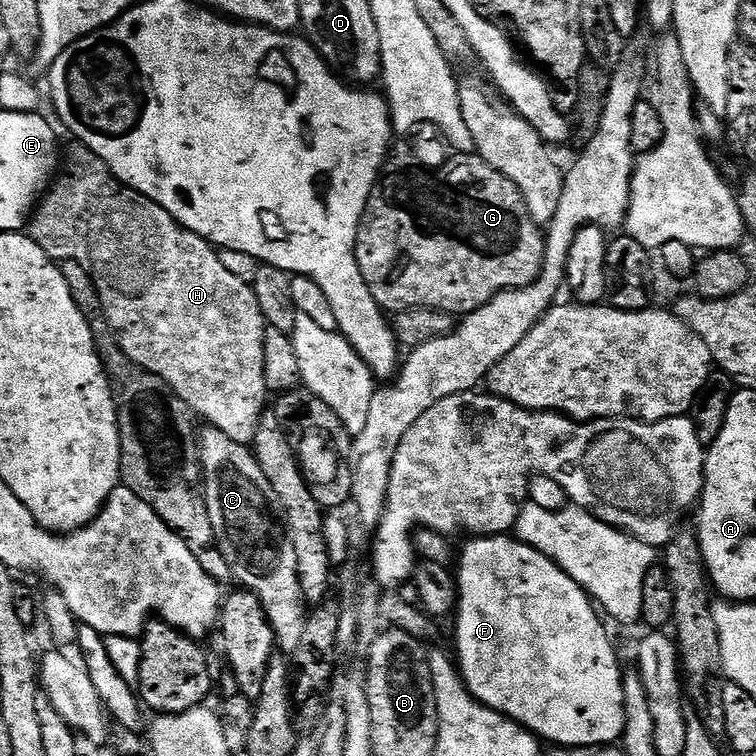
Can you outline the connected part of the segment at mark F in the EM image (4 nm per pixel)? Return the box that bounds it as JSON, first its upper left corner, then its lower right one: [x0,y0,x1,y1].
[454,534,626,748]

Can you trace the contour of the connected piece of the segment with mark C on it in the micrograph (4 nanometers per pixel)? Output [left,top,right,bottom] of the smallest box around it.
[198,428,310,655]

